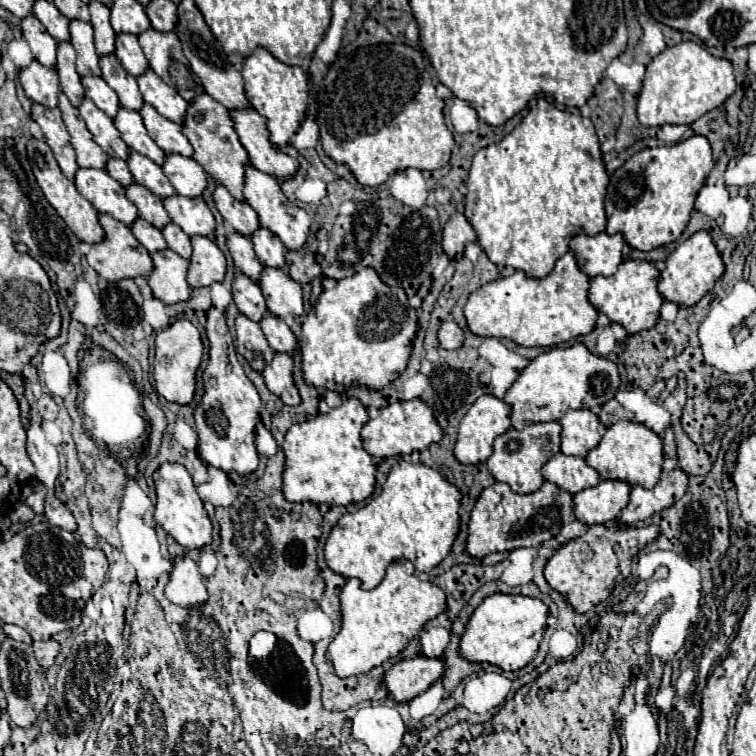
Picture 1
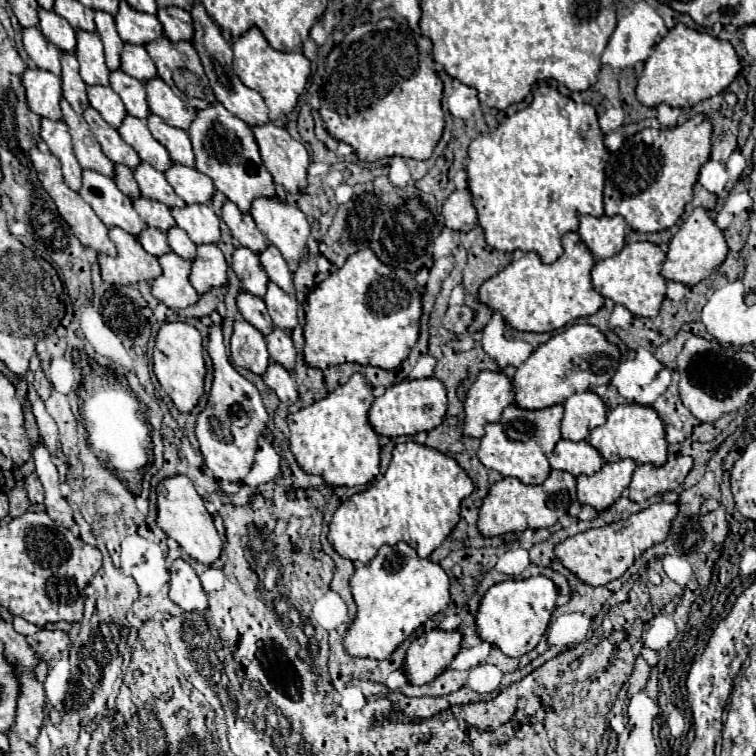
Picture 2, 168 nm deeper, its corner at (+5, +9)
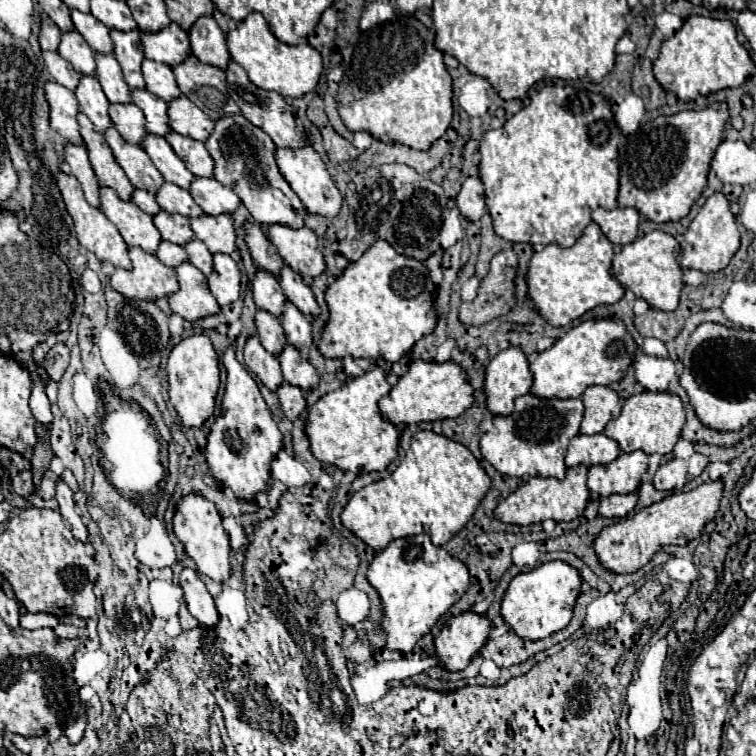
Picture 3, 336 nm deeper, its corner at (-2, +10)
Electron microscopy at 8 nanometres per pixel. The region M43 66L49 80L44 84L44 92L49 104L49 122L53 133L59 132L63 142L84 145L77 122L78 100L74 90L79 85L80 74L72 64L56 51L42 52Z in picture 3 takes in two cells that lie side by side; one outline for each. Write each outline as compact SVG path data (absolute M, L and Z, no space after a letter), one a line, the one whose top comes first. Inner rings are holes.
M43 51L41 57L50 80L58 82L71 91L76 90L80 74L76 72L68 60L62 58L56 51Z
M49 79L44 84L44 92L50 108L49 122L53 133L59 132L63 142L84 145L77 122L80 111L74 91Z

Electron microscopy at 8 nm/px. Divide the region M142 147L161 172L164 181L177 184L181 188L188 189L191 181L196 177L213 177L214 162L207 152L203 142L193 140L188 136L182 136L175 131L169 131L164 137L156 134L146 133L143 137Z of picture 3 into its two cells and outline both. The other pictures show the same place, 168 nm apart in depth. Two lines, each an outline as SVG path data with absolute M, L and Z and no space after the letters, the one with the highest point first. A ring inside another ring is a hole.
M169 131L164 138L195 177L213 177L214 162L203 142Z
M146 133L143 137L142 147L155 164L157 170L161 172L164 181L177 184L181 188L188 189L193 178L192 172L187 170L185 163L175 154L166 138L156 134Z

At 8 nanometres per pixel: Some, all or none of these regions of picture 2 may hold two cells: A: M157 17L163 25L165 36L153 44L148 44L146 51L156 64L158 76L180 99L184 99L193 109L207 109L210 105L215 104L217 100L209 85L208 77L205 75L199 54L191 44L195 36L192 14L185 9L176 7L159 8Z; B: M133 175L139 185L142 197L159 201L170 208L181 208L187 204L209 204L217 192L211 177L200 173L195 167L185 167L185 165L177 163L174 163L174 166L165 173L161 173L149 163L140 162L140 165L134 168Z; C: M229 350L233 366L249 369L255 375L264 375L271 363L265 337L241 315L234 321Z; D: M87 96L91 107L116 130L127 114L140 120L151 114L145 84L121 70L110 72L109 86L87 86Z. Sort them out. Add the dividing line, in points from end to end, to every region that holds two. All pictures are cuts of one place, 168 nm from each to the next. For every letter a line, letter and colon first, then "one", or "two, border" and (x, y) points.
A: two, border (164, 36), (167, 36), (173, 42), (186, 40), (190, 43)
B: two, border (165, 173), (165, 179), (169, 185), (186, 204)
C: one
D: two, border (109, 85), (125, 106), (127, 113)

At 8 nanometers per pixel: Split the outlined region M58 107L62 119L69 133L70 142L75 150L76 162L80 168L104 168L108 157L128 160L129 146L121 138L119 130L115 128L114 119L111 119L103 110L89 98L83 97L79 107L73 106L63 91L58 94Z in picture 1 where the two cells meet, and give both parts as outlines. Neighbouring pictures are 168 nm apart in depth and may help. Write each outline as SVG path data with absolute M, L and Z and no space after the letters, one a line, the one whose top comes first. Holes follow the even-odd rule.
M63 91L58 94L58 107L75 150L76 162L80 168L104 168L108 155L93 141L87 125L81 119L78 107L69 102Z
M83 97L79 104L81 119L93 136L93 141L106 152L108 157L128 160L129 146L121 138L119 130L115 128L114 119L111 119L103 110L89 98Z

